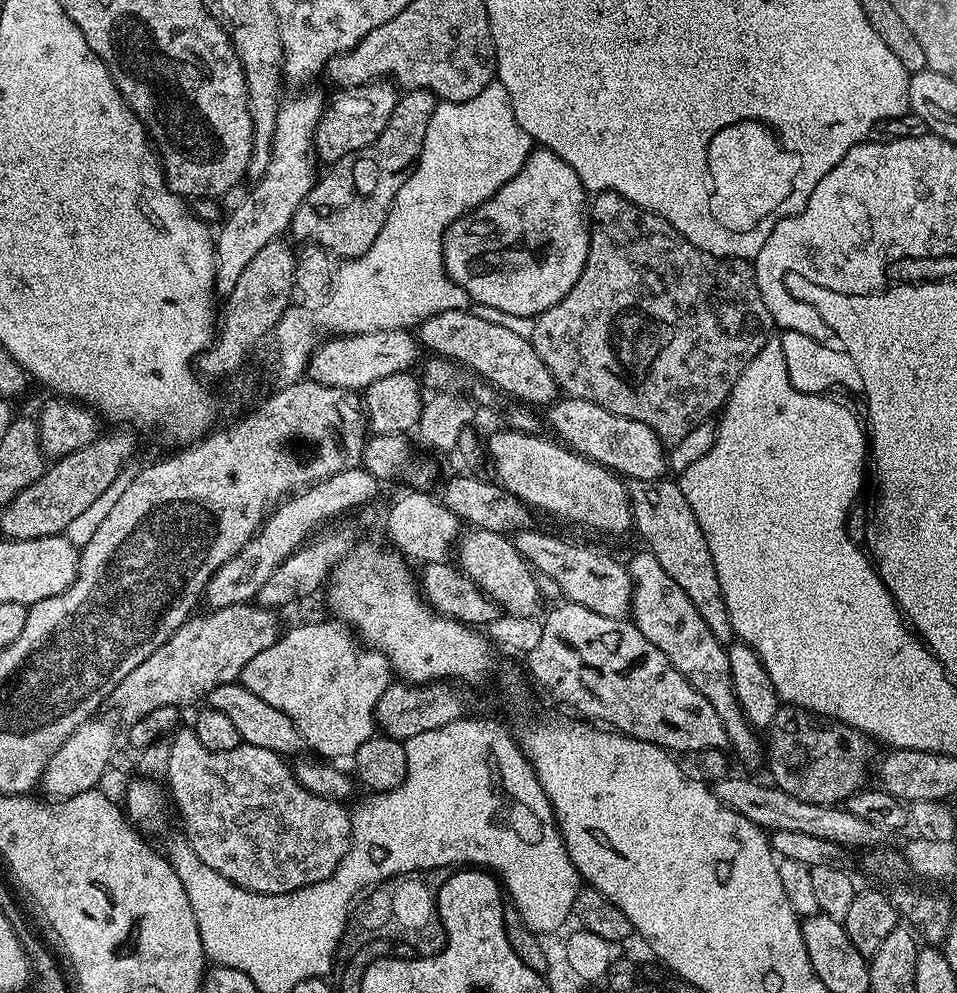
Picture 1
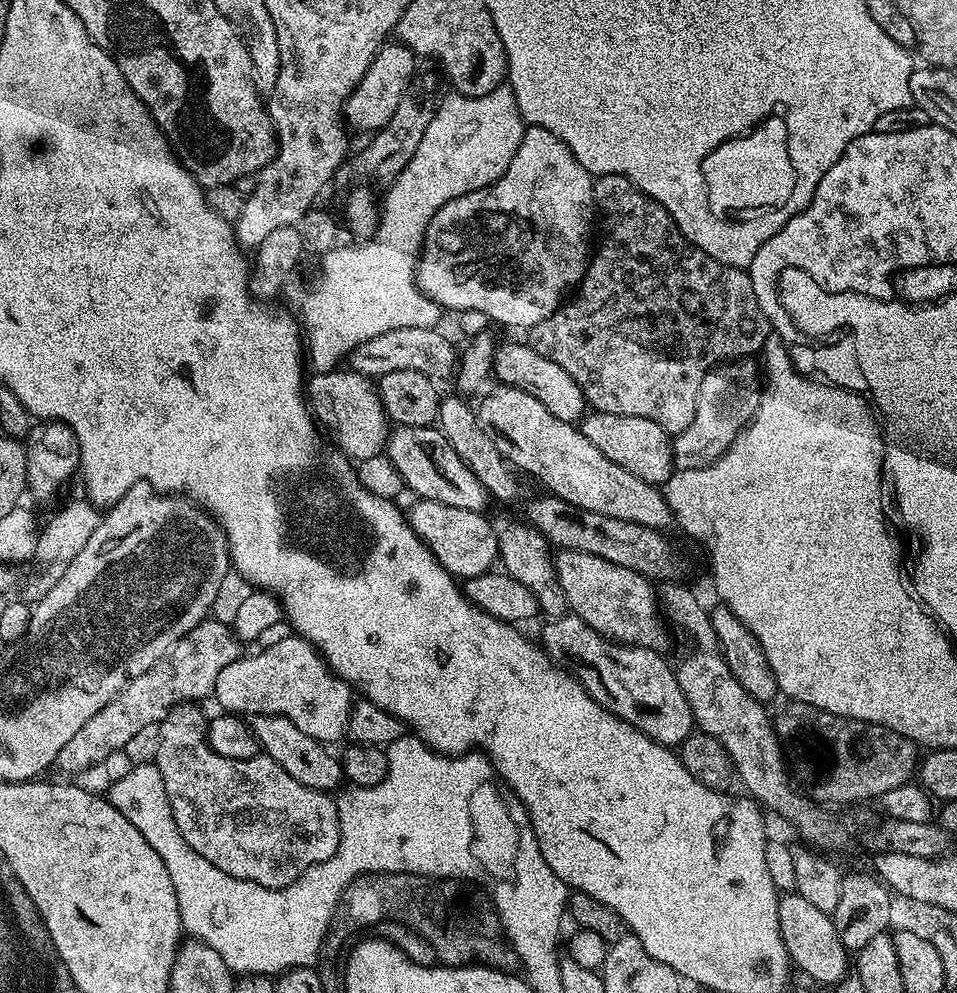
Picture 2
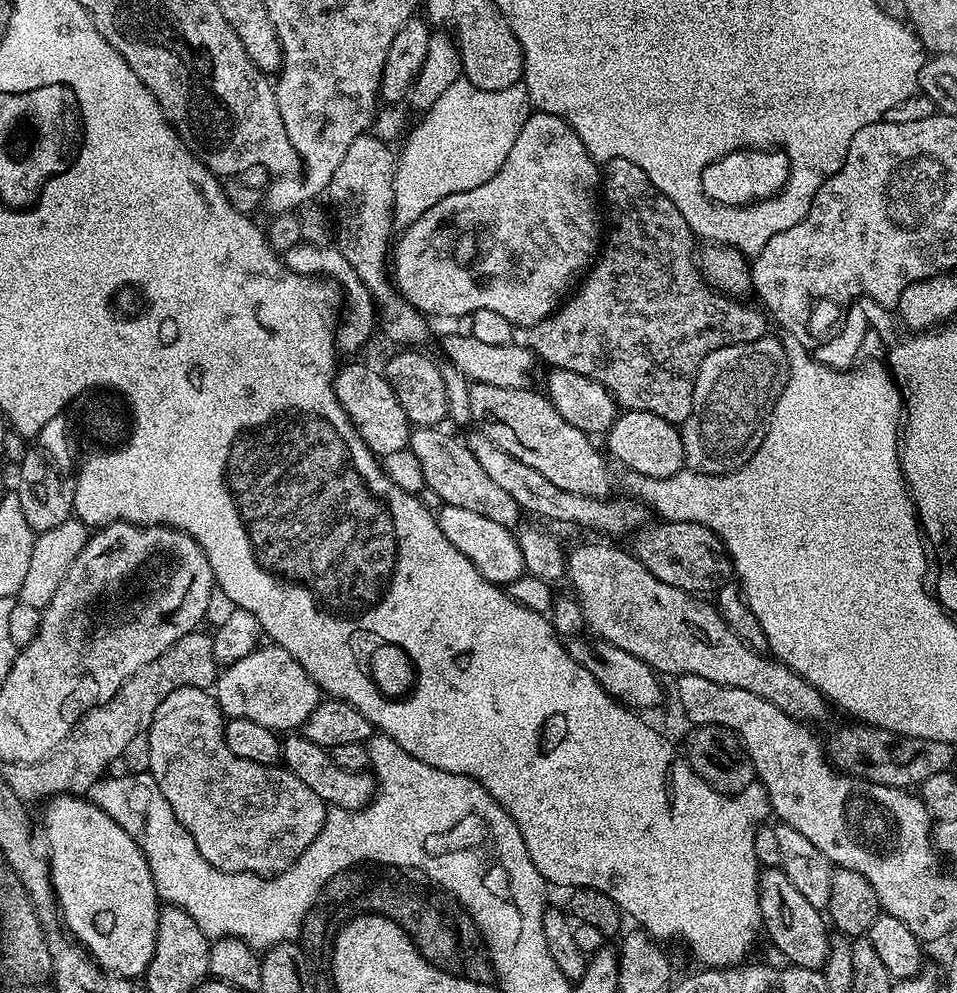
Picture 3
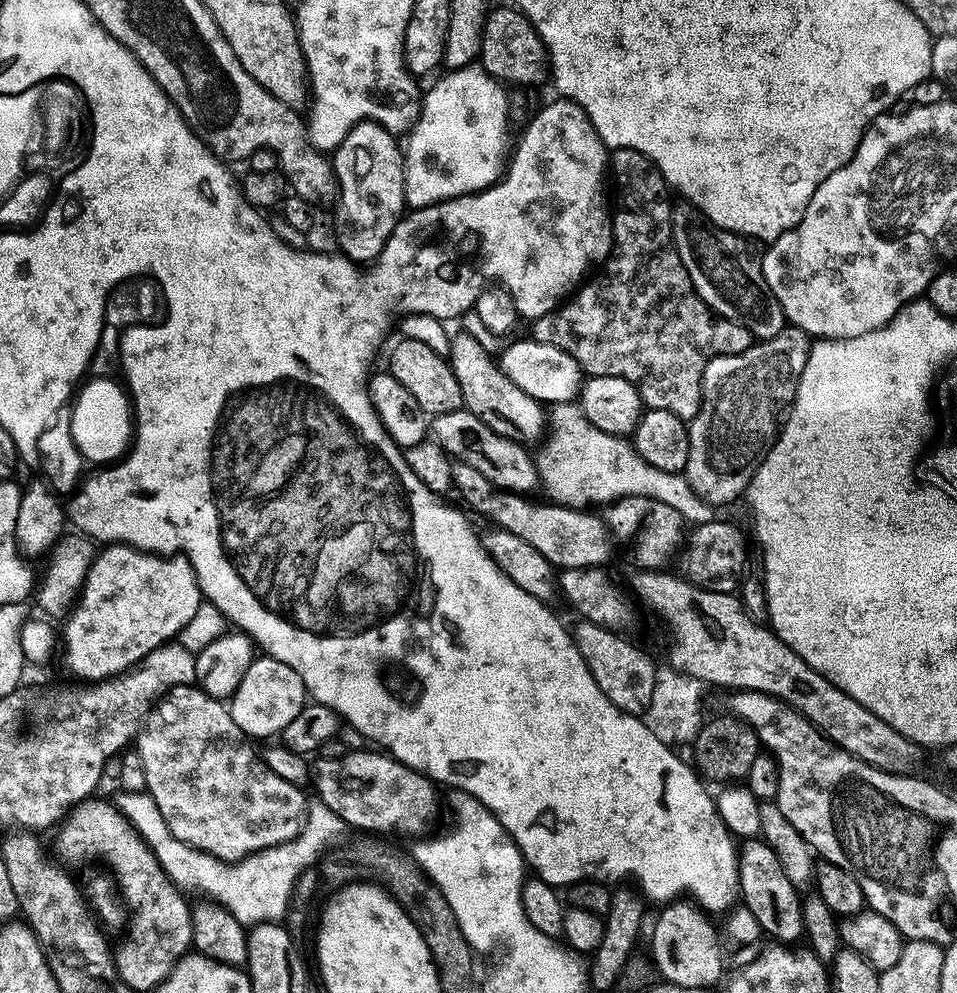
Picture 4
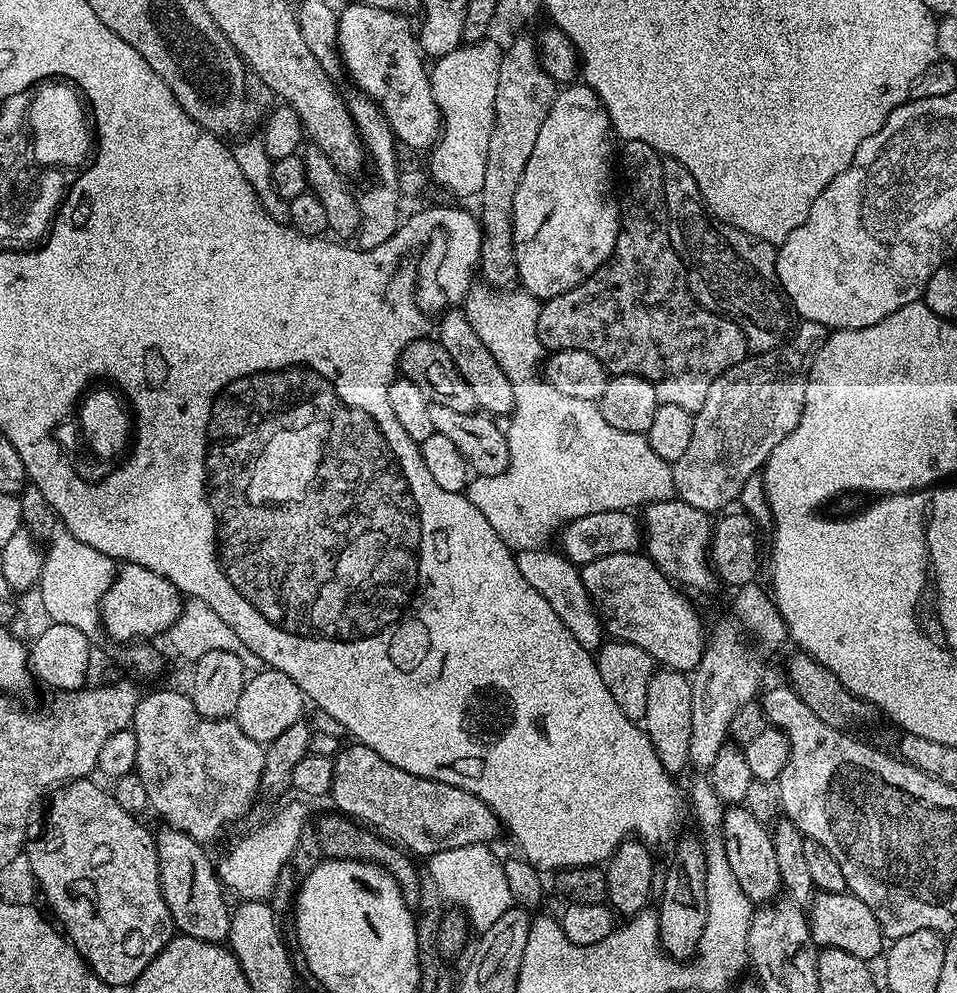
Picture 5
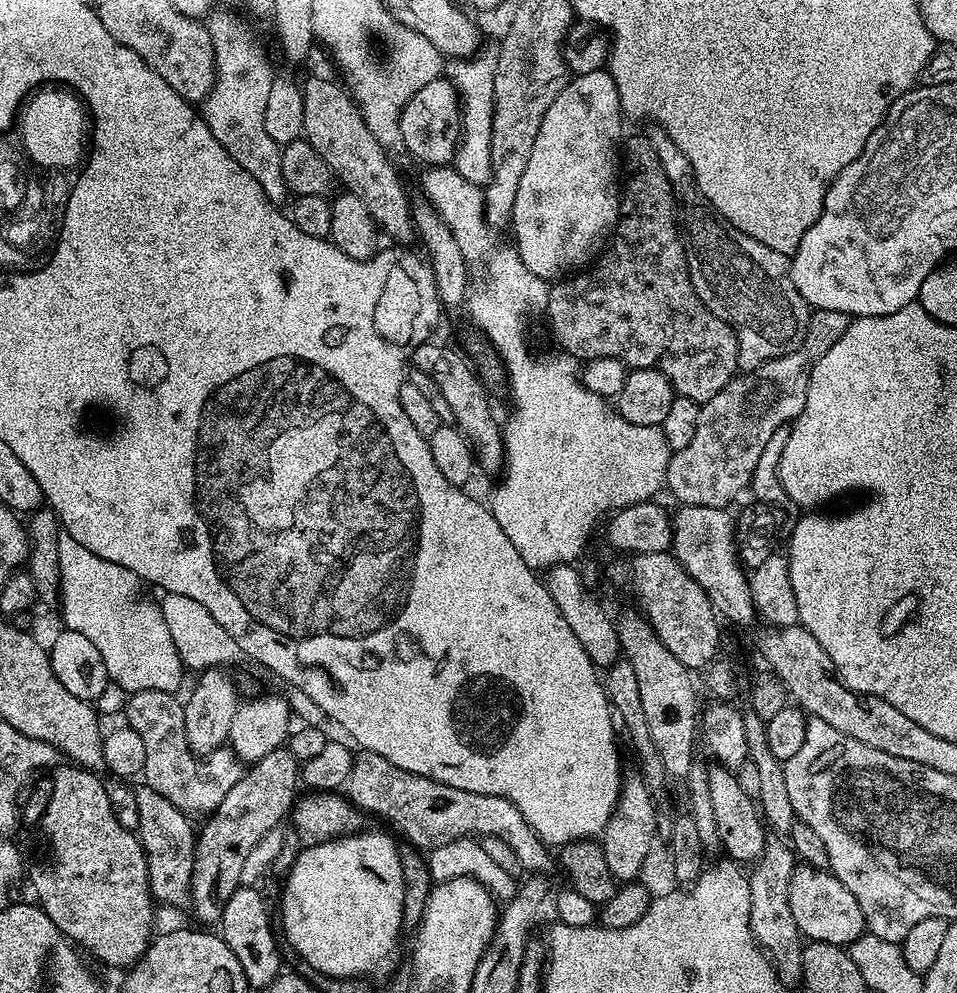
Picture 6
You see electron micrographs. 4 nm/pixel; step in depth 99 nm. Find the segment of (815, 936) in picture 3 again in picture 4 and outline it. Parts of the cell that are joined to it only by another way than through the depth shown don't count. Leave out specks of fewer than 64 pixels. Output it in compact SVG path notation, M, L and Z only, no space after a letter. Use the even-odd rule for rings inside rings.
M748 838L739 845L738 882L743 907L758 918L758 926L765 937L778 942L796 942L805 935L802 918L802 896L786 878L786 870L782 870L782 862L778 862L778 854L770 850L770 846L762 838Z

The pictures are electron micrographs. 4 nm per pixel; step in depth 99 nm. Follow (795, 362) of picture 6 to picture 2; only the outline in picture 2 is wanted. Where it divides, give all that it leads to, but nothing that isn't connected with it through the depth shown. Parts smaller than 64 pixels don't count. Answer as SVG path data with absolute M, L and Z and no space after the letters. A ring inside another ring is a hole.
M755 359L725 362L708 372L702 380L702 390L698 390L694 422L673 439L672 457L676 468L705 468L722 458L722 454L726 454L728 447L736 441L736 435L748 427L752 415L758 410L761 391L762 372Z

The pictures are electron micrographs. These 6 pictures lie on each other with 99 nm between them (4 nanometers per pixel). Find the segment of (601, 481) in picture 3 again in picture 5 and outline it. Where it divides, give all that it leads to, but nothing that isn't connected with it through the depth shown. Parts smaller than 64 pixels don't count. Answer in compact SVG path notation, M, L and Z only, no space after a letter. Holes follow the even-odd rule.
M449 307L439 317L439 320L440 345L444 347L446 354L450 354L450 358L454 358L454 366L458 366L458 374L462 374L462 378L466 378L466 383L470 386L470 391L476 399L477 409L493 418L507 417L514 406L514 390L510 386L510 378L506 378L506 374L502 374L502 366L498 366L498 362L494 362L494 354L490 354L490 350L486 350L482 338L478 338L478 334L474 334L474 326L470 326L470 318L466 318L463 307Z

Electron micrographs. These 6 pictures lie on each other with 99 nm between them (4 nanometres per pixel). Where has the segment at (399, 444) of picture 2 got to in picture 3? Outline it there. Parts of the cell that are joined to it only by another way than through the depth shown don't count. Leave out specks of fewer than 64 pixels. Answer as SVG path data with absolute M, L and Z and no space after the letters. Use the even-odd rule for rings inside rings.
M413 427L410 432L410 447L414 458L422 462L422 472L427 491L433 492L440 502L450 506L462 506L466 510L474 510L474 514L483 514L485 518L498 522L498 526L515 529L521 523L522 510L502 486L498 486L478 466L478 458L468 449L467 443L448 432L440 432L439 427Z

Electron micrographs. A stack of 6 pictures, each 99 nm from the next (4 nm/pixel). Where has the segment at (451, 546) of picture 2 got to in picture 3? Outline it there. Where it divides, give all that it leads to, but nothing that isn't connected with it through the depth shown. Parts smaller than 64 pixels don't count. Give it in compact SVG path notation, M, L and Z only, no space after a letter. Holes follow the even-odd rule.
M444 504L438 512L442 534L455 548L462 550L470 562L491 584L507 586L513 584L518 577L525 575L522 550L519 549L517 533L506 526L498 526L483 514L474 514L474 510L466 510L462 506Z

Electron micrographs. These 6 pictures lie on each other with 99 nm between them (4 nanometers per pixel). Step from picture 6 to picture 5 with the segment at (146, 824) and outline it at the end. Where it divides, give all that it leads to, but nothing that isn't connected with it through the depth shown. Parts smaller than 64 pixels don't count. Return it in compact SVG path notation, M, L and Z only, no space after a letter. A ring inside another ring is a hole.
M169 826L162 828L161 832L155 833L160 885L162 898L166 898L166 906L170 906L175 931L202 942L224 944L230 934L232 914L226 889L220 883L217 865L208 857L209 849L182 830Z

